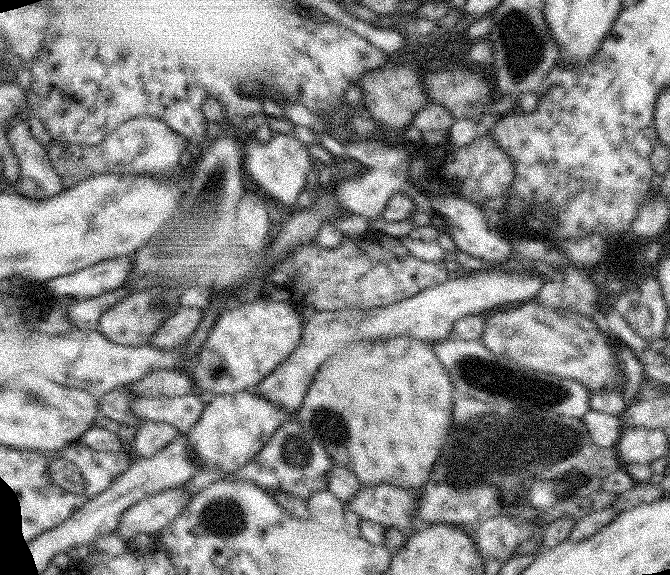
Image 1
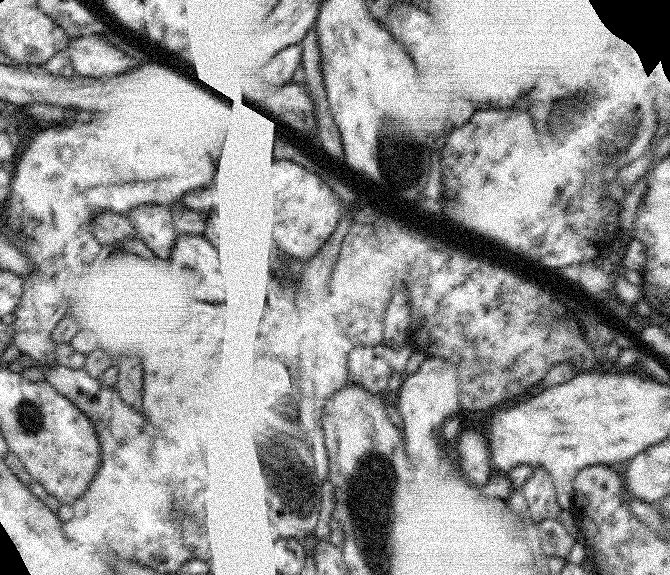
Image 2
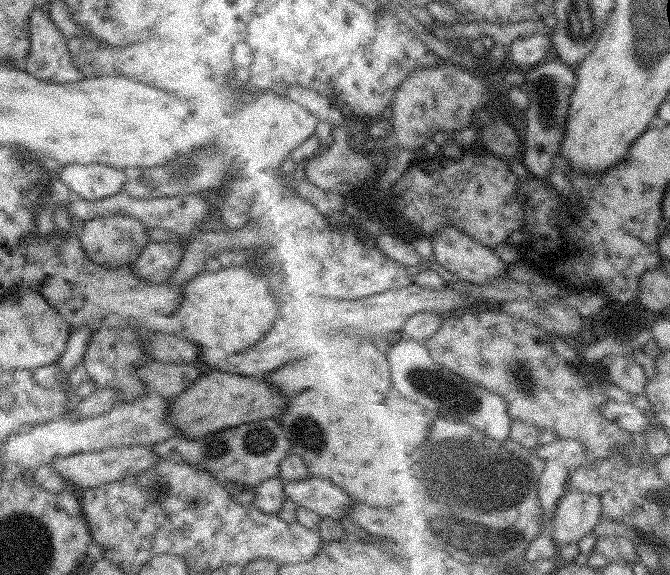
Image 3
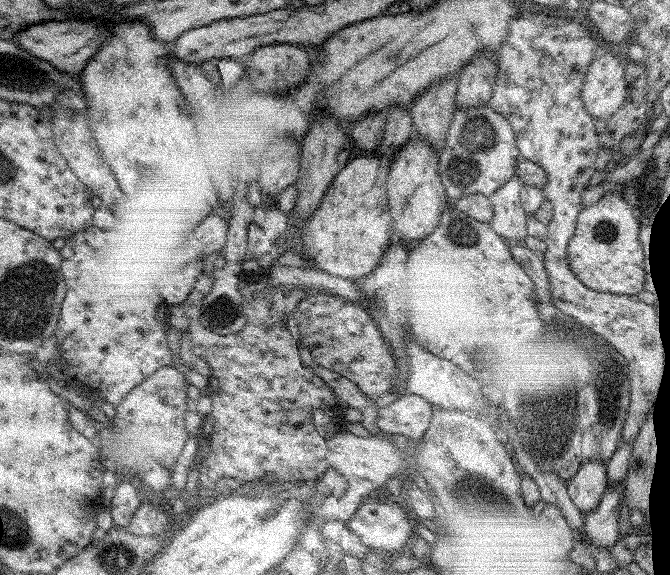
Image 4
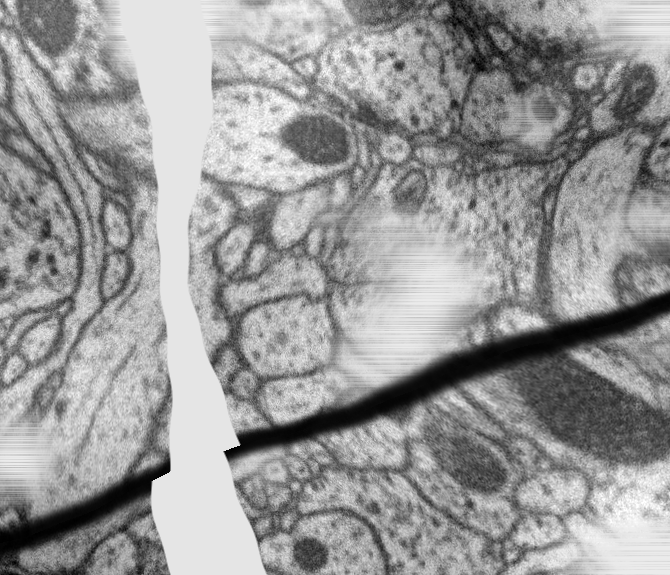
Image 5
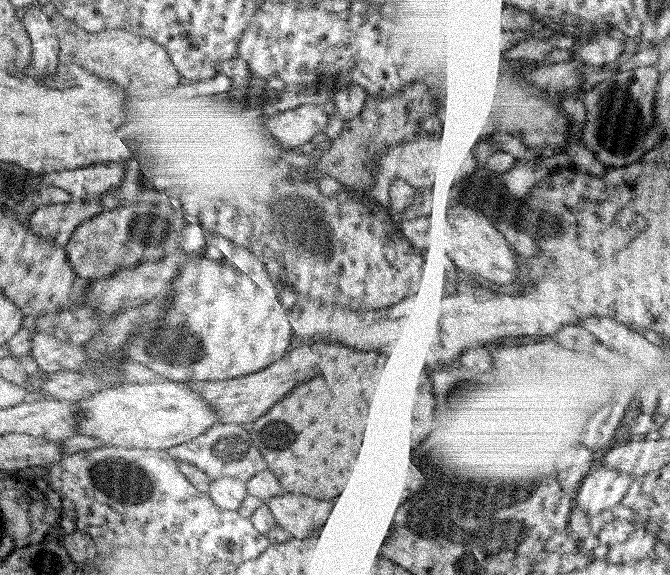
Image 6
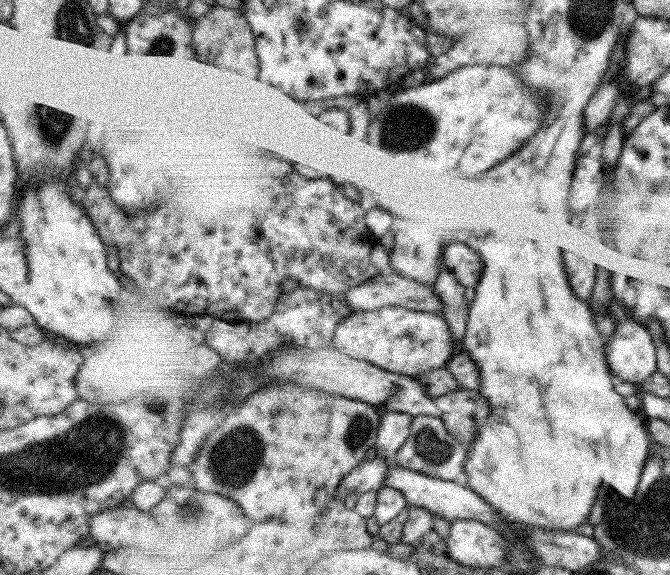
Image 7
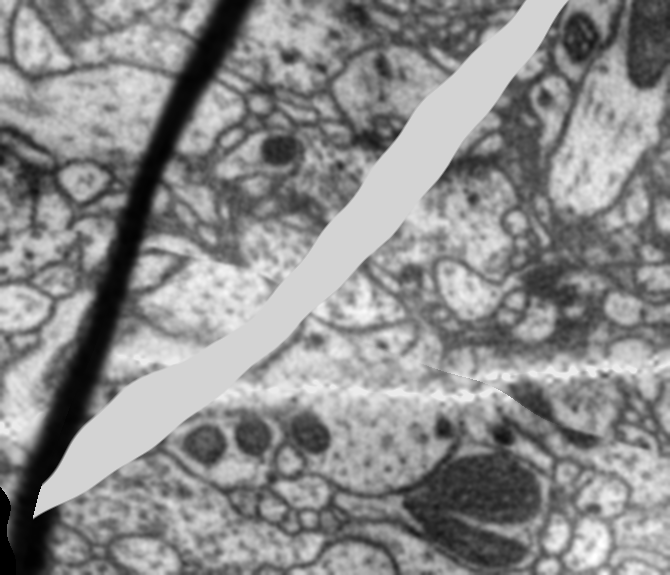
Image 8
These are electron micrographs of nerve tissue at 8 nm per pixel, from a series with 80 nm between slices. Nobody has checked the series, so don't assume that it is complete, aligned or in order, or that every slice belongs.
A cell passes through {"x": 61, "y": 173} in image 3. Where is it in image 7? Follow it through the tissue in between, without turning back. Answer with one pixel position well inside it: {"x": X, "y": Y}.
{"x": 588, "y": 176}

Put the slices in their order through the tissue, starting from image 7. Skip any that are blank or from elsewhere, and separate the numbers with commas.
7, 5, 2, 4, 8, 3, 1, 6

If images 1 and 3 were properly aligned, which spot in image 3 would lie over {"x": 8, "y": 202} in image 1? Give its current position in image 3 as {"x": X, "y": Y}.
{"x": 17, "y": 75}

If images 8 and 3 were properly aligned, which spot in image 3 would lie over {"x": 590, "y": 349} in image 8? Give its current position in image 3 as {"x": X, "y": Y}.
{"x": 626, "y": 326}

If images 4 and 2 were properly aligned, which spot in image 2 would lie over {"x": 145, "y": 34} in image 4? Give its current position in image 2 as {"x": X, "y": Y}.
{"x": 308, "y": 12}

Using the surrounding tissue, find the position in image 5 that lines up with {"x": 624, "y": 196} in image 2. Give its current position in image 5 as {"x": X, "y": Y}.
{"x": 449, "y": 13}

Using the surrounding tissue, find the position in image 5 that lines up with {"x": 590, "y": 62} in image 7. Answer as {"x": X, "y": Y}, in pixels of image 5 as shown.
{"x": 57, "y": 78}

